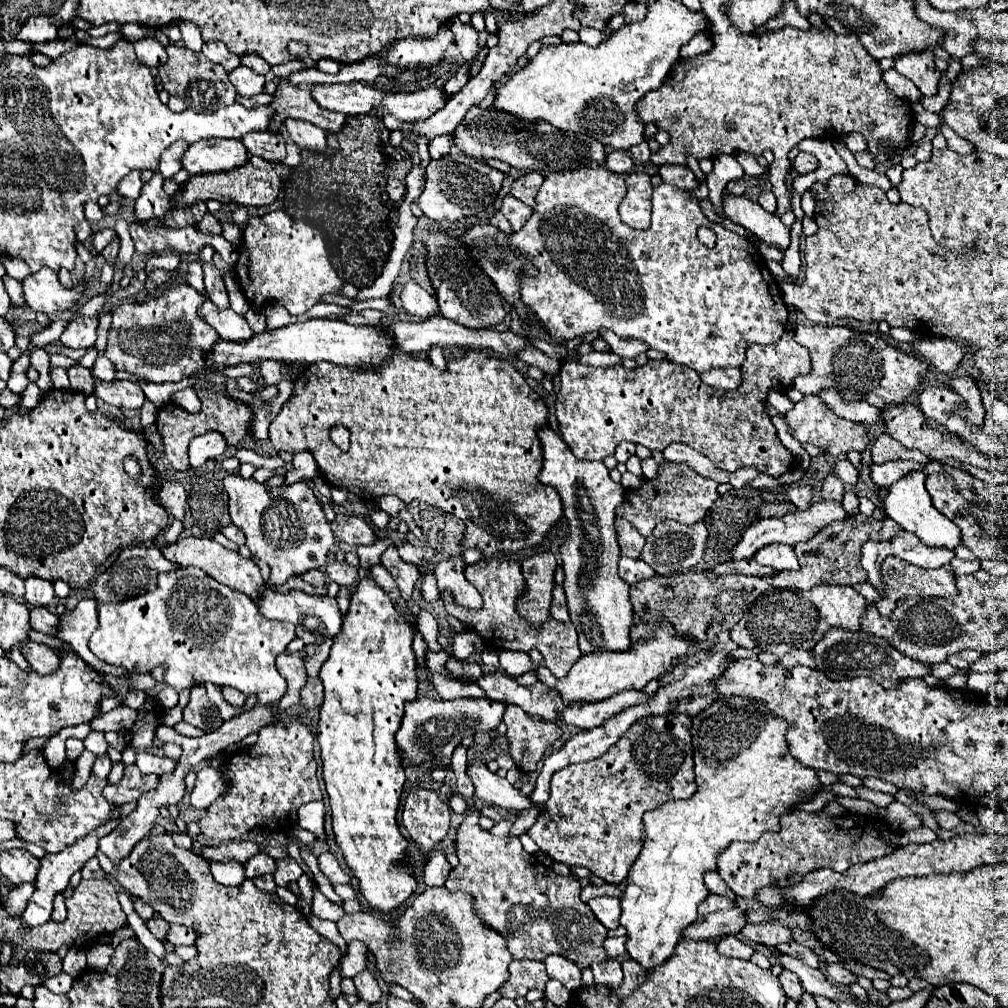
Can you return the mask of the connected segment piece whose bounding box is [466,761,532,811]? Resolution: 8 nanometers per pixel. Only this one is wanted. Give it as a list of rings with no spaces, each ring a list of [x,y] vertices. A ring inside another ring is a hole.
[[[482,761],[468,763],[466,773],[472,779],[476,797],[480,801],[492,803],[492,805],[498,805],[498,807],[510,809],[510,811],[524,811],[524,809],[532,807],[532,801],[526,795],[522,795],[518,789],[514,789],[506,779],[498,777],[496,773],[490,773]]]

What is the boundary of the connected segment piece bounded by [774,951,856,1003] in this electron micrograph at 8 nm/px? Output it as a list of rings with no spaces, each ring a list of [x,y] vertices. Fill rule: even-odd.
[[[774,951],[774,957],[780,961],[780,965],[788,971],[794,971],[800,981],[802,981],[802,987],[810,993],[810,995],[822,995],[830,1001],[836,1001],[836,999],[842,999],[842,1001],[850,1001],[850,1003],[856,1003],[856,999],[850,995],[850,993],[844,993],[840,991],[834,983],[830,983],[818,969],[814,967],[808,967],[806,963],[802,963],[800,959],[794,959],[790,955],[782,955],[778,951]]]

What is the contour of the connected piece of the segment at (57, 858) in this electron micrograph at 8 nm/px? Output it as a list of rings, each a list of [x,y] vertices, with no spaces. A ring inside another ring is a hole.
[[[112,805],[112,815],[108,819],[108,823],[102,823],[100,827],[96,827],[96,831],[88,833],[82,841],[77,841],[72,846],[66,847],[63,851],[53,854],[46,853],[45,856],[40,859],[40,869],[38,871],[36,882],[35,882],[35,891],[28,901],[28,907],[26,911],[22,913],[22,919],[24,919],[24,927],[36,927],[36,925],[42,925],[50,919],[50,913],[52,913],[52,901],[58,893],[62,893],[64,889],[69,885],[70,878],[76,871],[80,871],[85,865],[86,861],[90,857],[96,855],[98,851],[98,839],[108,835],[110,831],[114,831],[114,827],[118,825],[118,821],[122,819],[122,813],[120,813],[120,807],[118,805]]]

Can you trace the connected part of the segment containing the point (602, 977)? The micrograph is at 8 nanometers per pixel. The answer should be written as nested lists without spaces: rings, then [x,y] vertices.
[[[606,959],[602,963],[594,963],[590,965],[592,973],[594,973],[594,981],[596,985],[604,985],[608,989],[616,989],[622,983],[622,969],[620,969],[620,961],[616,959]]]

